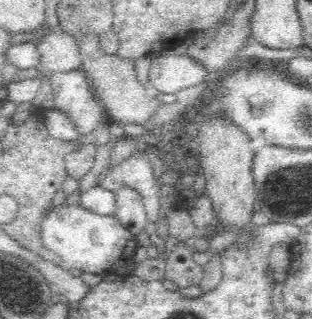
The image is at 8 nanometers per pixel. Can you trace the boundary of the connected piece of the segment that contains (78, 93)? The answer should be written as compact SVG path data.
M82 69L70 73L50 73L46 77L54 89L54 111L72 119L78 135L92 133L102 125L102 105L96 101L90 79Z

